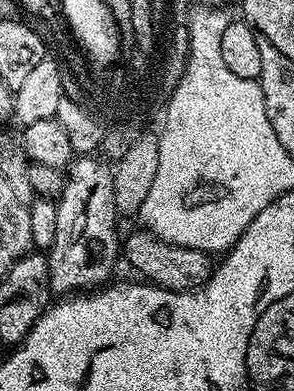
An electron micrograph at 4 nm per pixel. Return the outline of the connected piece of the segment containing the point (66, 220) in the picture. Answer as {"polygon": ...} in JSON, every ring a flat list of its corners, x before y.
{"polygon":[[80,155,73,158,66,171,64,187,55,200,57,229,53,245,47,248,46,254,50,285,56,293,84,293,105,286,113,278,116,258,119,260,122,255,122,237,116,233,118,212,114,201,113,168,103,158,96,158,100,157]]}

